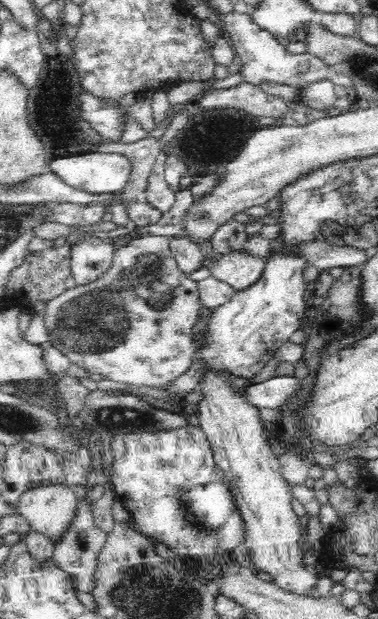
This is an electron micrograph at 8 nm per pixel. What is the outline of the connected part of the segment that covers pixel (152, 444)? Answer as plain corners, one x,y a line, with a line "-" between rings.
193,420
171,430
118,434
113,437
111,448
114,463
110,484
116,499
126,506
130,517
133,517
138,531
158,539
180,555
205,560
207,565
223,566
230,558
232,549
241,545
245,538
244,522
201,426

